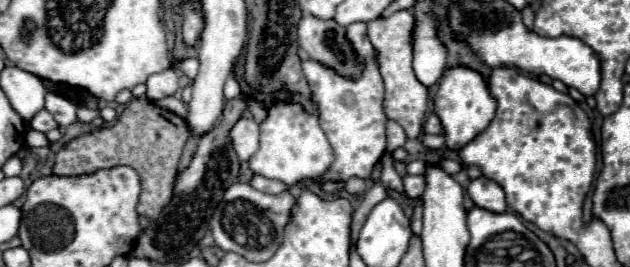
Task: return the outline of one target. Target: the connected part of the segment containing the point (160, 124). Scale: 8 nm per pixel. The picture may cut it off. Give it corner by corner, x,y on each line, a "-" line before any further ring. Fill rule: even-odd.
136,97
126,105
124,113
114,125
84,133
66,143
54,157
52,175
78,177
84,173
96,173
100,169
110,169
114,165
130,165
142,179
138,215
156,219
160,211
168,205
168,201
172,201
178,161
188,141
188,135
190,131
182,117
160,109
146,97
-
166,117
170,117
170,121

